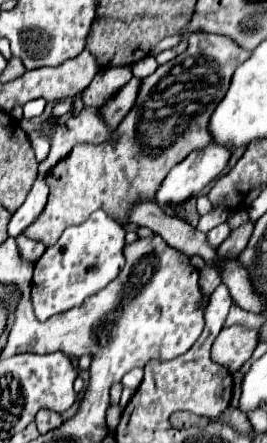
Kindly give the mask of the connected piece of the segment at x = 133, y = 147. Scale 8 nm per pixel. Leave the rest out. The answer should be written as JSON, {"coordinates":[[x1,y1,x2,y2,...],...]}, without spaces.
{"coordinates":[[194,33,188,37,188,43,190,45,182,55,178,55,174,61,168,61,166,65,160,65,152,75,142,79,134,107,116,129,118,135,116,143,76,145,68,157,58,161,58,165,48,175,52,187,46,209,40,215,40,219,24,231,24,235,30,235,32,239,42,241,46,245,54,245,54,241,58,241,58,237,66,227,84,223,96,209,104,209,106,215,118,219,124,225,132,205,154,197,154,193,160,189,162,181,166,179,166,175,174,165,186,159,192,151,202,149,210,143,212,137,208,129,210,117,218,107,218,103,224,99,234,69,250,57,250,51,242,49,224,35,212,35,212,33]]}

